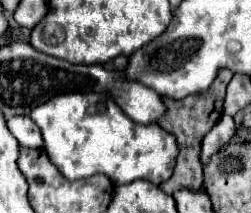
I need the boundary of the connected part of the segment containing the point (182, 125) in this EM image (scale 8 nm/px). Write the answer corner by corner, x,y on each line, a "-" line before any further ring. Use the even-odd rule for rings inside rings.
228,69
220,71
220,75
216,77
216,81
212,83
212,87
204,93
198,93
198,95
190,95
186,99
180,99
180,101
174,101
174,99
168,99
168,97
162,97
162,101
166,103
168,111
166,115
158,121
158,125
162,129
166,129
168,133
172,133
178,141
178,147
180,147
180,155
178,155
178,163
176,163
176,169
172,173
172,177
164,183
160,183
160,189
168,195
172,195
174,191
178,189
200,189
202,187
202,163
200,163
200,143
202,143
202,137
218,123
218,119
222,117
222,105
224,105
224,95
226,95
226,85
230,83
232,79
232,73

